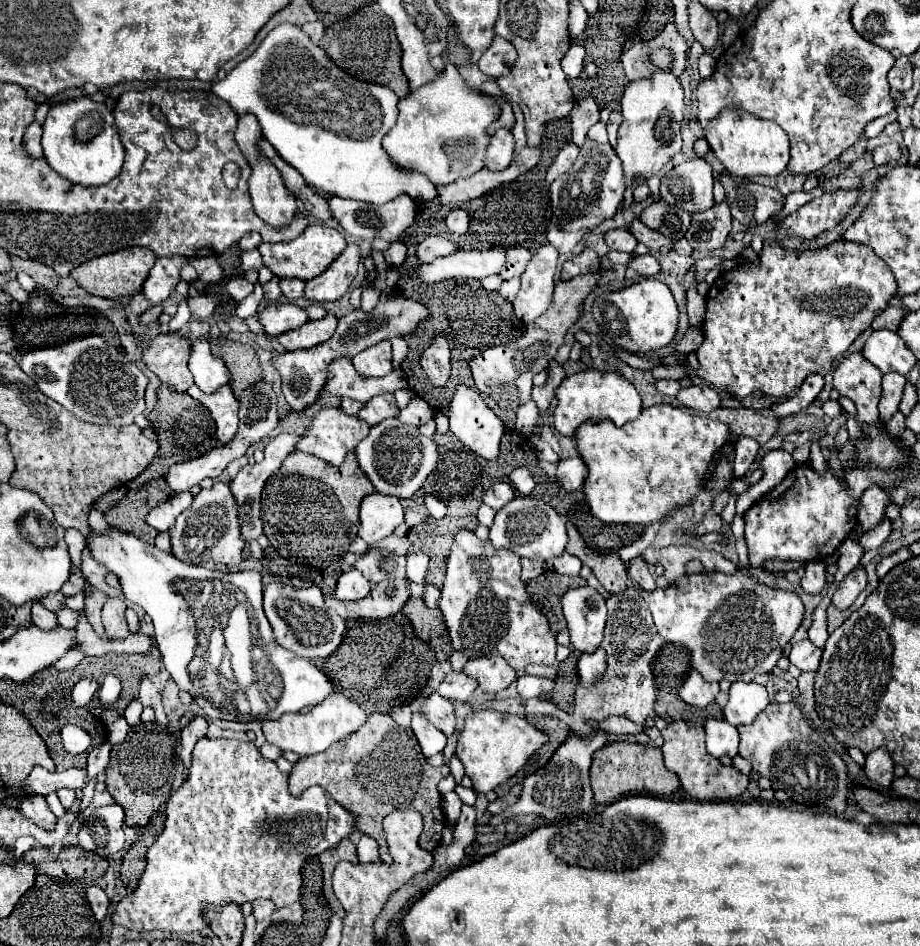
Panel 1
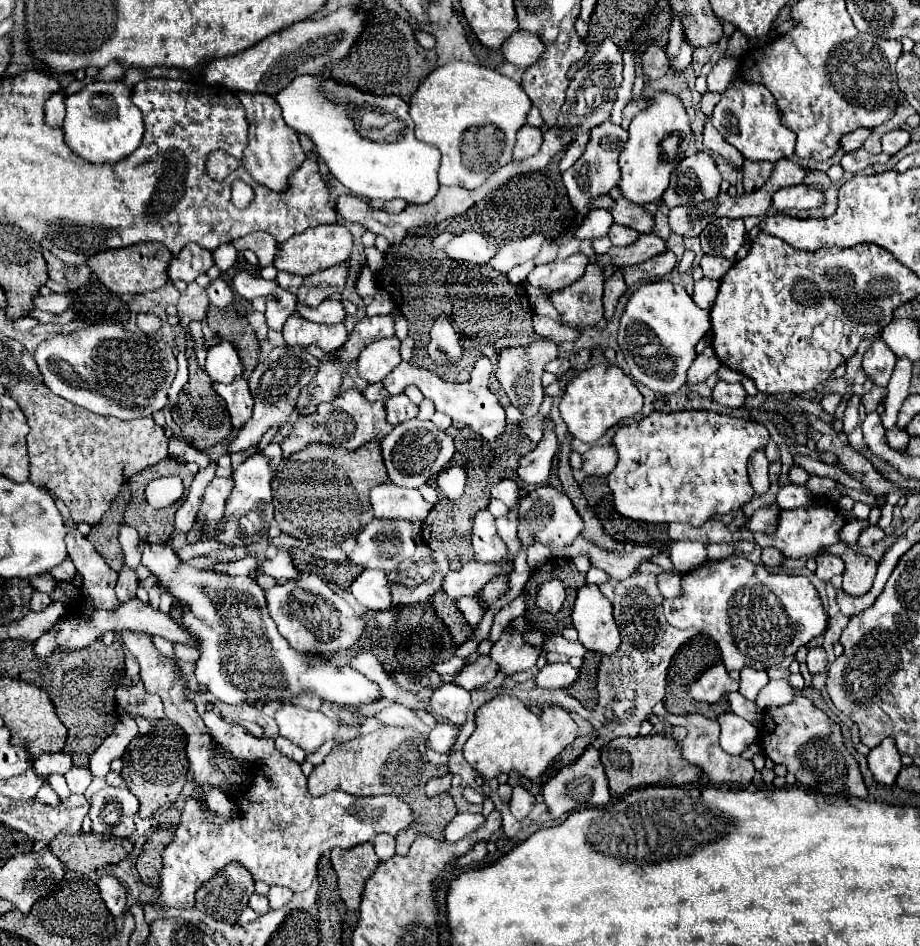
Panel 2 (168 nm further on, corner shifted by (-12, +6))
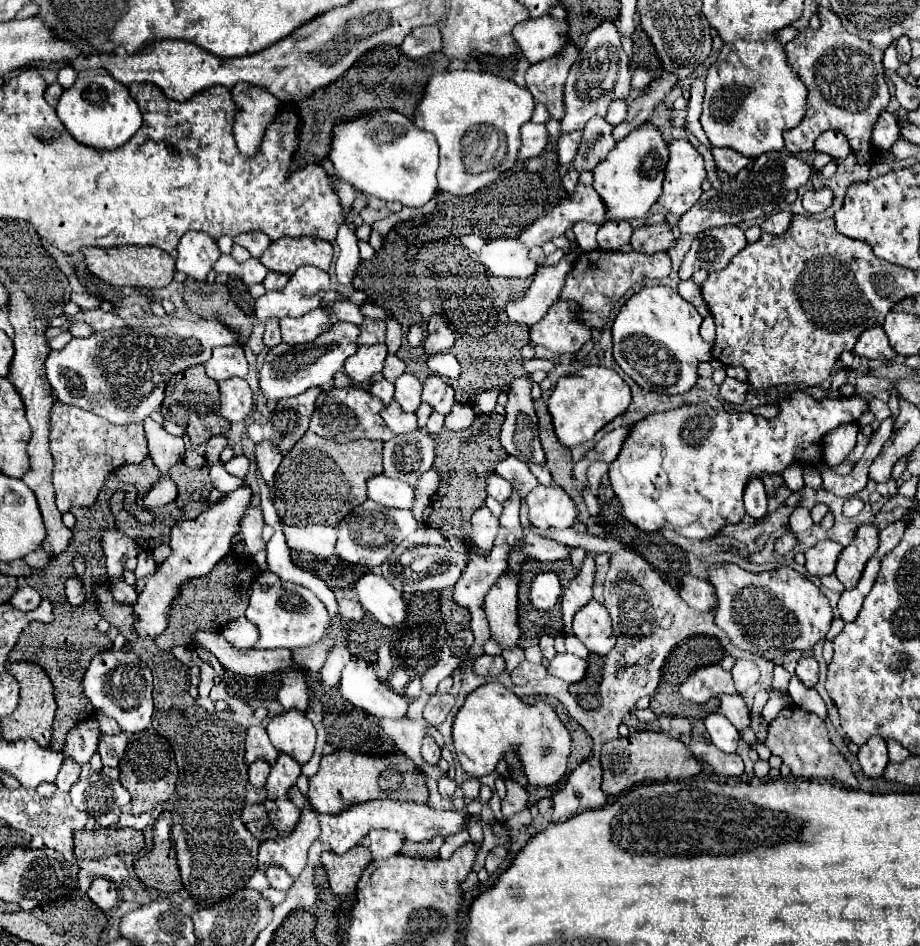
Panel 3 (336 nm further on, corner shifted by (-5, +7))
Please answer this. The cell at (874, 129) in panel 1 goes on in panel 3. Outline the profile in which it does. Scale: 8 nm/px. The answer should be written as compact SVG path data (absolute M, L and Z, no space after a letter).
M828 130L828 132L820 134L820 138L818 138L816 144L814 144L814 150L816 150L816 152L830 154L830 156L834 156L836 160L844 160L844 158L850 154L850 144L848 144L848 140L846 140L844 134Z

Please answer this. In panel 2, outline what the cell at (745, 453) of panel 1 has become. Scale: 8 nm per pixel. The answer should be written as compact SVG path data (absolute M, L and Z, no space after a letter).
M759 449L759 453L751 455L749 461L749 479L751 479L751 487L755 491L755 495L763 495L769 489L769 475L767 475L767 457L765 451Z

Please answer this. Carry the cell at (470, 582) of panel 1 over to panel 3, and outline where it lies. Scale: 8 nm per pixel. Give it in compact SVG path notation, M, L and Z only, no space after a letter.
M478 508L478 512L472 516L472 542L478 550L490 552L492 550L492 542L496 538L498 532L498 518L486 508Z

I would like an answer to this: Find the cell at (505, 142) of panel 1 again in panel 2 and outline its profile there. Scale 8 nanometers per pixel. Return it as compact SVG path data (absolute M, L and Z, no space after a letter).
M523 125L523 127L519 129L519 137L517 137L517 143L515 143L515 153L513 153L513 157L515 157L515 159L533 157L535 153L539 153L541 143L543 143L543 133L541 133L541 129L539 129L539 127L531 127L531 125Z

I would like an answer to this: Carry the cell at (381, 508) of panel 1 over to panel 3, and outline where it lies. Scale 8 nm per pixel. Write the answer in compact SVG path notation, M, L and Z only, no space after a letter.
M384 474L368 480L368 498L386 508L406 508L414 506L414 490L402 480L386 478Z

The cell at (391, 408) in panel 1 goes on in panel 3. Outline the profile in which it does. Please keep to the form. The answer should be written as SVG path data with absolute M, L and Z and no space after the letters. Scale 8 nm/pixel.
M392 400L392 402L384 408L382 418L384 418L386 426L388 426L394 434L402 434L402 432L410 432L410 430L418 428L418 424L416 424L416 414L414 414L414 412L404 412L396 400Z

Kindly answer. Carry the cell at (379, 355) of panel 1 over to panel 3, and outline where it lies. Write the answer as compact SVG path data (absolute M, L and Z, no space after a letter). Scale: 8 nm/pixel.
M386 344L358 346L358 352L352 354L352 356L344 362L344 370L346 370L346 374L348 374L352 380L364 382L364 380L372 378L374 374L378 374L378 372L384 368L386 356L388 356Z

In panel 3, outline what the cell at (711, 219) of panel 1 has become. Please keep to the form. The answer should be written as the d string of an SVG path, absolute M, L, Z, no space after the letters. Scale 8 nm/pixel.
M724 226L724 228L708 228L694 238L688 254L680 266L680 278L690 280L690 276L704 268L708 272L720 270L728 266L732 256L746 246L744 232L738 226Z

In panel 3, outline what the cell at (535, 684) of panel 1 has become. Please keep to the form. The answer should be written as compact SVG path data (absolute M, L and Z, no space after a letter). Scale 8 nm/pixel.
M556 654L556 658L548 664L548 674L566 682L580 682L586 674L586 666L586 660L574 654Z

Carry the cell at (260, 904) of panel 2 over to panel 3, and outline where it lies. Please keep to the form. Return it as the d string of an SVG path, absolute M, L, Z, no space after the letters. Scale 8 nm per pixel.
M256 872L256 874L250 878L250 882L248 882L246 886L248 886L248 888L252 888L252 890L258 890L258 892L262 892L262 890L270 888L268 878L266 878L262 872Z

